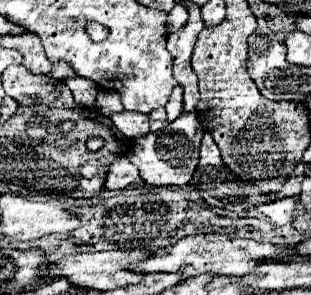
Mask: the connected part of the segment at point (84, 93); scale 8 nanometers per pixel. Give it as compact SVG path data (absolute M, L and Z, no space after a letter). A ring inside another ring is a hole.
M75 76L75 78L67 78L63 80L65 84L70 88L71 92L75 94L75 100L79 106L83 108L91 108L95 104L95 96L99 92L99 86L95 86L92 80L85 80L81 76Z

